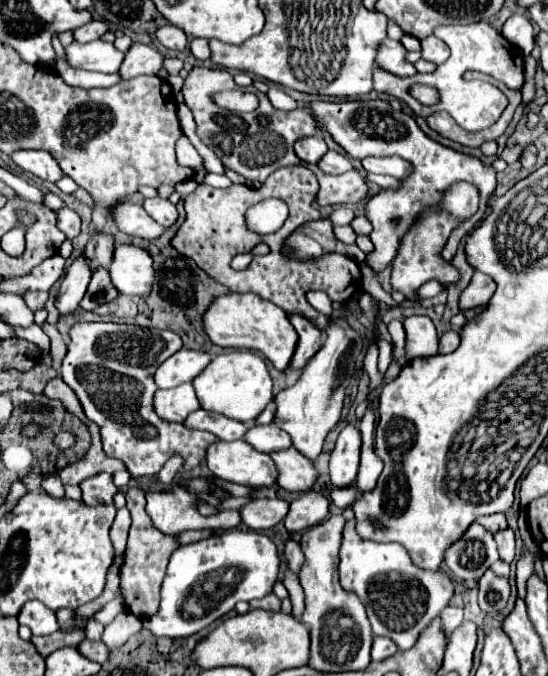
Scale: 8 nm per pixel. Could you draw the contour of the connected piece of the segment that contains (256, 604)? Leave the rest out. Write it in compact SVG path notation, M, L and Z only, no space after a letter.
M268 593L262 599L256 599L250 603L252 609L266 609L266 611L280 611L280 599L274 593Z

